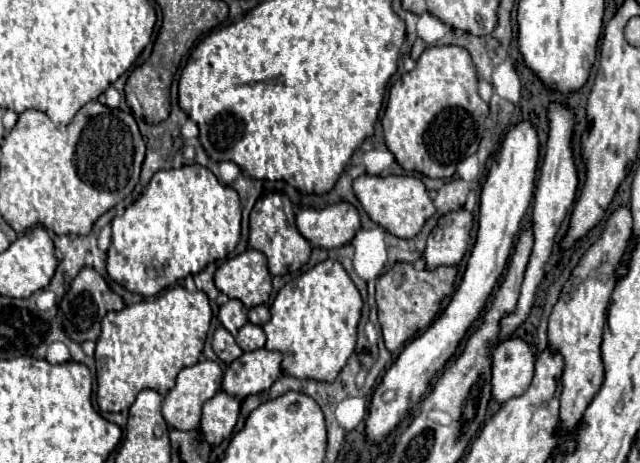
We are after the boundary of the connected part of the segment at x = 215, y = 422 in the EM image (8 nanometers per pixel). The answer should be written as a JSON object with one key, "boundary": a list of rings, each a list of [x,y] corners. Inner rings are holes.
{"boundary":[[[223,390],[215,394],[215,398],[203,404],[201,430],[211,446],[221,444],[221,440],[229,438],[239,416],[239,400]]]}

